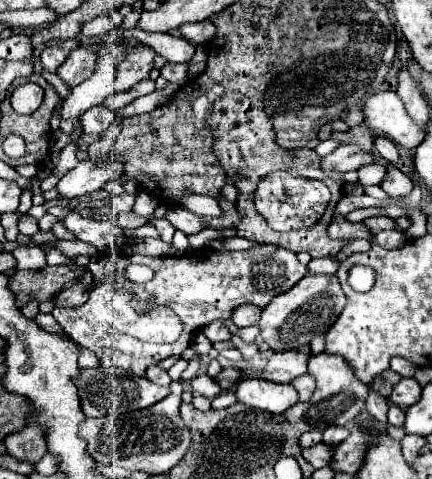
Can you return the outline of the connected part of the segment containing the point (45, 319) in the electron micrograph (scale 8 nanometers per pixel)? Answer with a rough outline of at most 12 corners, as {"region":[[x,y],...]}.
{"region":[[39,313],[35,323],[45,331],[61,335],[63,329],[53,315]]}

